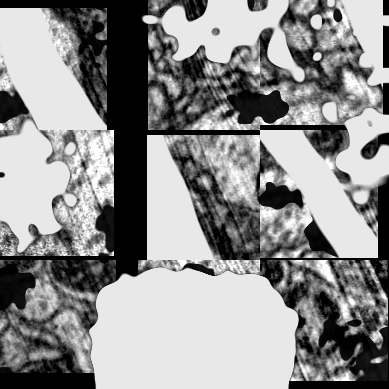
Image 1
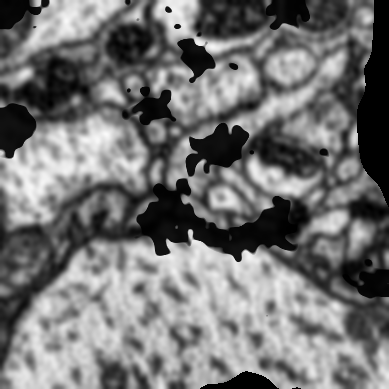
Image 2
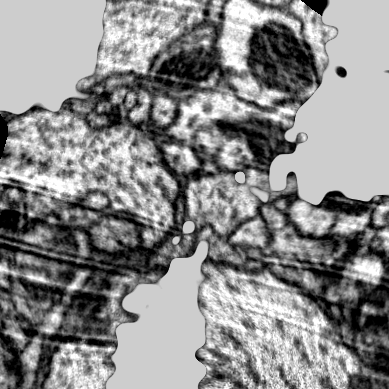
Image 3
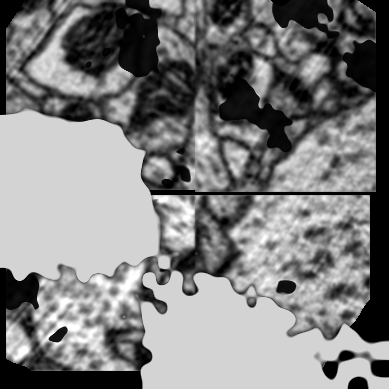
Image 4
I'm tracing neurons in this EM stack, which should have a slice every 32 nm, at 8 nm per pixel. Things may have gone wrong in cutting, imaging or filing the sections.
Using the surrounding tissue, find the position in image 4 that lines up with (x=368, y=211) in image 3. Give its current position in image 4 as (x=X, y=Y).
(x=252, y=54)

